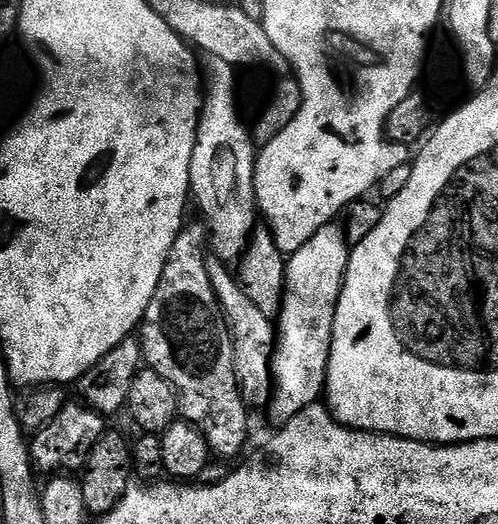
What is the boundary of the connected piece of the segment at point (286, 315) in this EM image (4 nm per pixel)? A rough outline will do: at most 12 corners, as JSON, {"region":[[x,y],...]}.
{"region":[[318,229],[287,260],[272,352],[276,425],[325,394],[350,244]]}

